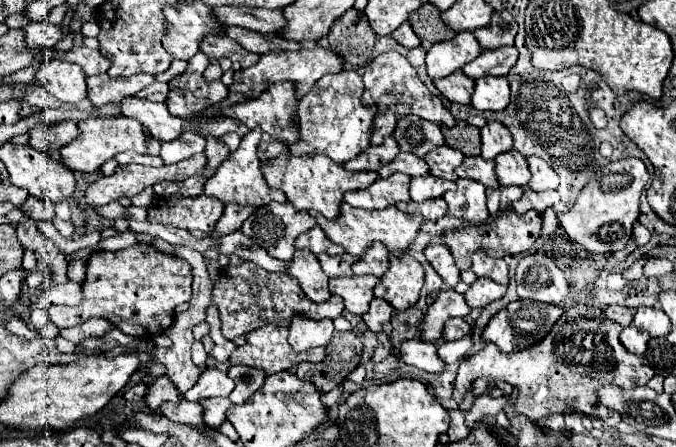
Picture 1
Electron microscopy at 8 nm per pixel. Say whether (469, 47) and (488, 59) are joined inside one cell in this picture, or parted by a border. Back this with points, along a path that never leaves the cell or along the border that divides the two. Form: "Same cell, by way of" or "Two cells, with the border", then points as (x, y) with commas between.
Two cells, with the border (462, 69), (465, 64), (475, 60), (484, 49)

